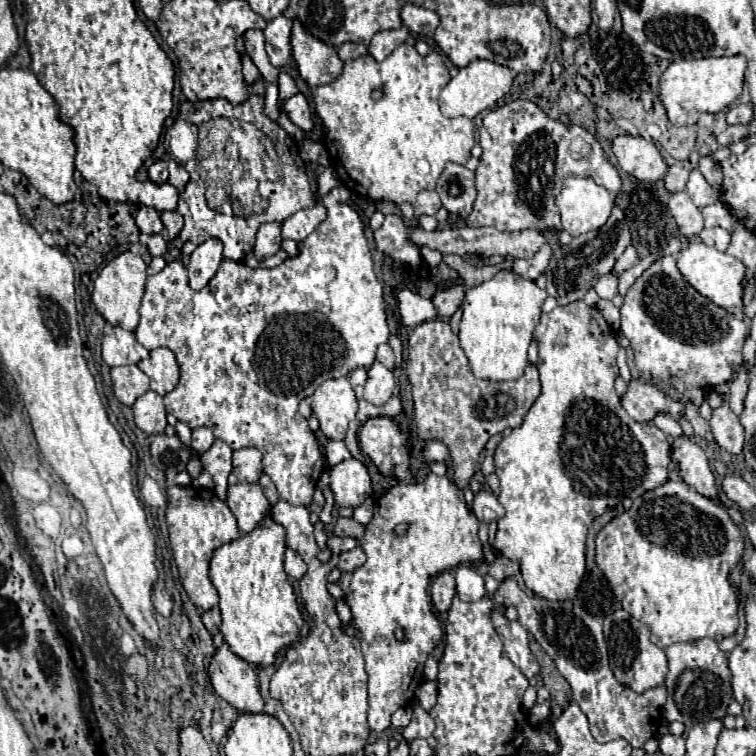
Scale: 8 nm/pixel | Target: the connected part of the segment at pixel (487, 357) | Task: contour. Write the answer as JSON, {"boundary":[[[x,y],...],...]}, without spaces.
{"boundary":[[[500,270],[492,280],[482,282],[466,292],[462,302],[460,346],[464,348],[472,372],[478,378],[514,380],[524,374],[528,364],[526,352],[540,320],[540,306],[546,296],[546,290],[538,288],[536,282],[520,278],[512,270]]]}

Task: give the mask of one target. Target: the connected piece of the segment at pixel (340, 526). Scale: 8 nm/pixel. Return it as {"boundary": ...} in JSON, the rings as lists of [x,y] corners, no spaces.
{"boundary":[[[338,518],[336,524],[334,524],[334,534],[336,536],[362,536],[364,532],[364,526],[360,526],[354,518]]]}

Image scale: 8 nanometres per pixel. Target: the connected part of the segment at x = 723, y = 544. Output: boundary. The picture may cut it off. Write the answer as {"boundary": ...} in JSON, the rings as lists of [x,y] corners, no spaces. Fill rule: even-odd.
{"boundary":[[[672,478],[666,484],[636,498],[630,510],[626,510],[624,514],[620,514],[612,522],[608,522],[596,536],[598,568],[602,570],[604,576],[608,576],[608,584],[610,584],[616,600],[622,604],[622,608],[650,628],[650,640],[658,648],[668,648],[670,644],[676,644],[676,642],[690,642],[690,640],[700,640],[700,638],[712,638],[716,642],[722,642],[722,638],[734,636],[734,632],[738,628],[738,588],[730,582],[730,572],[734,572],[734,568],[742,562],[742,556],[744,556],[744,534],[742,534],[740,526],[730,518],[726,508],[722,504],[716,504],[714,500],[698,494],[680,478]]]}

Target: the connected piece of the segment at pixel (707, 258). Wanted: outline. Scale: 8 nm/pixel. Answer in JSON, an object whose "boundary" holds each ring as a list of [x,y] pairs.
{"boundary":[[[690,242],[688,248],[684,248],[678,256],[676,256],[678,268],[682,272],[682,276],[708,300],[712,300],[716,306],[726,308],[726,310],[736,310],[742,308],[742,280],[746,276],[746,266],[726,254],[716,250],[714,246],[706,246],[702,242]]]}

